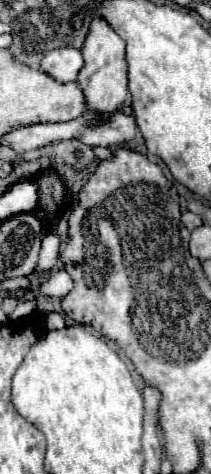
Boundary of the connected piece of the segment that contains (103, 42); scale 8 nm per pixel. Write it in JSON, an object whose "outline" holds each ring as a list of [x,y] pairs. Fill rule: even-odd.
{"outline":[[[93,17],[89,25],[87,39],[81,49],[85,65],[77,77],[81,89],[85,89],[85,99],[89,109],[103,113],[103,119],[111,117],[127,101],[127,61],[125,61],[125,41],[111,29],[103,17]]]}

